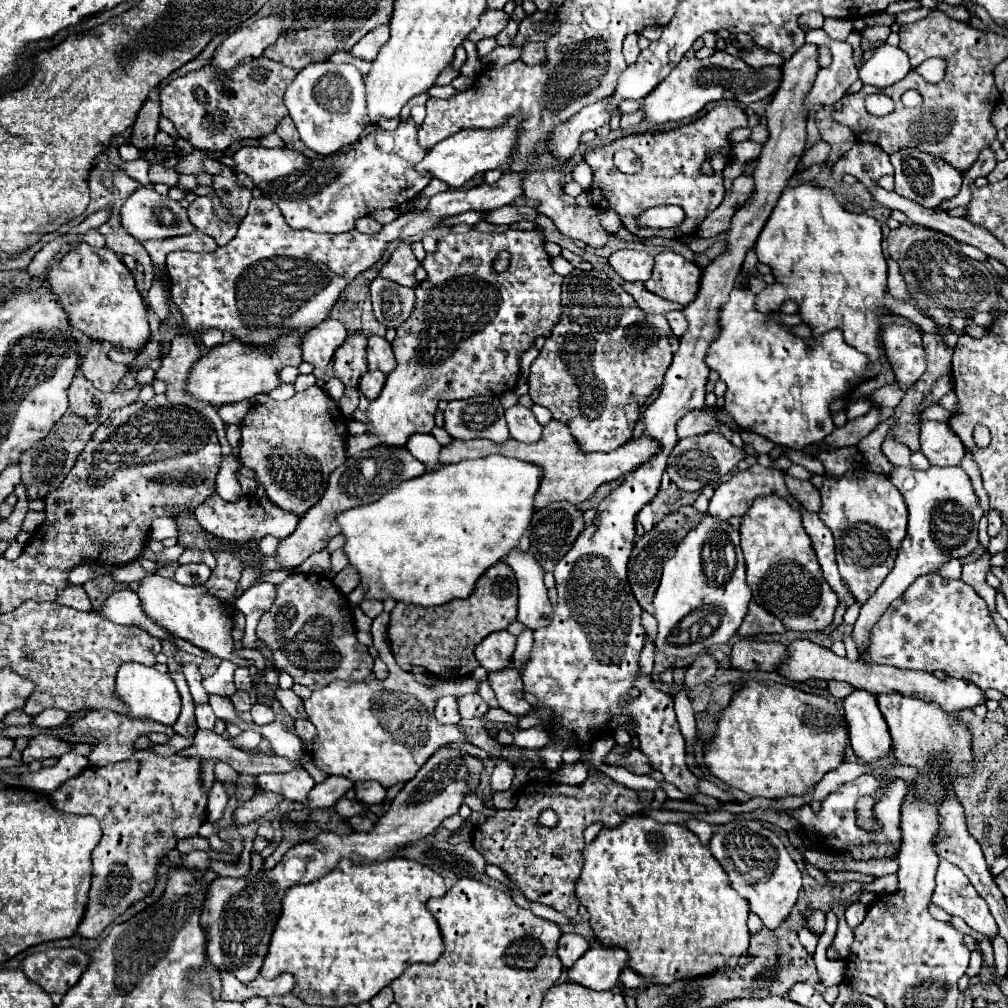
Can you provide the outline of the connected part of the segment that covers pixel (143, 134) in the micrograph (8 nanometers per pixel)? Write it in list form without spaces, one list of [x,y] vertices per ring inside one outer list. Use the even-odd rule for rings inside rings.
[[[148,99],[138,117],[136,123],[132,125],[132,137],[130,141],[138,147],[138,149],[152,149],[154,147],[154,135],[158,131],[158,117],[160,117],[160,107],[158,101]]]

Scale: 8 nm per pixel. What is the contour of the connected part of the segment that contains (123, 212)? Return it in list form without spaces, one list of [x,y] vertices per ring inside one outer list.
[[[140,187],[124,201],[124,205],[120,209],[120,223],[138,241],[166,239],[166,237],[186,235],[186,233],[194,231],[194,225],[186,217],[186,209],[178,201],[172,201],[170,197],[158,195],[152,187]]]

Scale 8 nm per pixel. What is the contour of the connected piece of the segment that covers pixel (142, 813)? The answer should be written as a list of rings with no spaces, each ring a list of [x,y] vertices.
[[[152,749],[136,751],[130,759],[118,761],[106,767],[88,767],[80,775],[70,777],[64,781],[54,793],[50,793],[50,799],[56,809],[62,809],[66,813],[90,813],[96,815],[102,825],[102,839],[92,851],[92,889],[88,893],[90,901],[84,913],[84,919],[78,927],[78,935],[82,937],[98,937],[118,915],[122,915],[134,901],[144,899],[156,881],[156,865],[162,855],[172,849],[178,839],[196,835],[198,827],[202,825],[206,817],[206,805],[208,805],[208,791],[202,783],[200,773],[200,759],[184,757],[180,753],[174,753],[170,757],[162,757],[154,753]]]

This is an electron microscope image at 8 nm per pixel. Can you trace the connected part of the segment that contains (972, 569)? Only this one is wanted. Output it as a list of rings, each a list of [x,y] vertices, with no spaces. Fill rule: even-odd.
[[[984,553],[976,561],[968,561],[962,569],[962,581],[968,583],[986,601],[990,613],[994,613],[994,609],[996,609],[996,589],[992,589],[986,583],[988,567],[990,567],[990,553]]]

